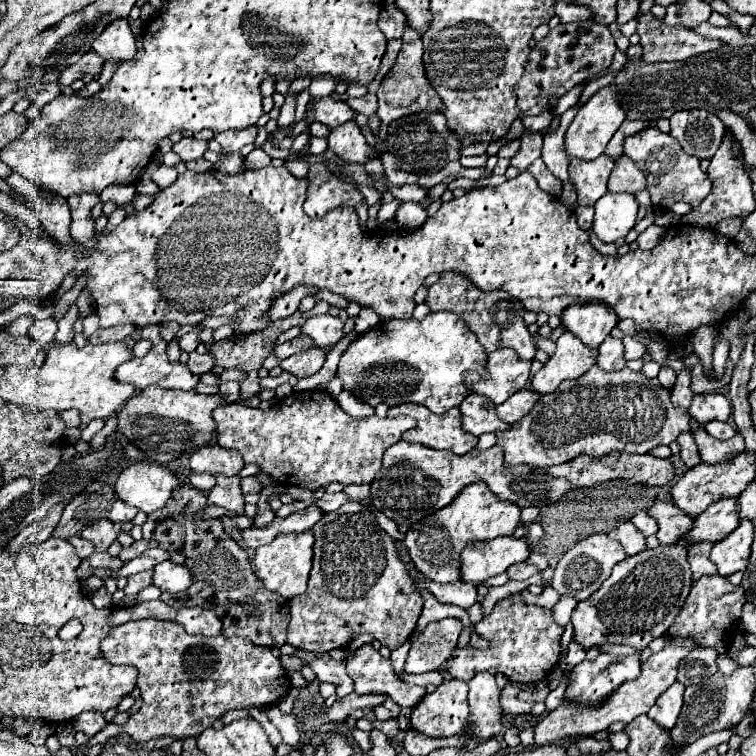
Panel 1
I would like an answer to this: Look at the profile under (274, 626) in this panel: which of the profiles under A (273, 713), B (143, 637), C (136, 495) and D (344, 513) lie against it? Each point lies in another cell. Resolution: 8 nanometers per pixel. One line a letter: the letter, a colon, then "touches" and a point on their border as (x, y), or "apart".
A: apart
B: touches (245, 638)
C: touches (168, 502)
D: touches (289, 620)

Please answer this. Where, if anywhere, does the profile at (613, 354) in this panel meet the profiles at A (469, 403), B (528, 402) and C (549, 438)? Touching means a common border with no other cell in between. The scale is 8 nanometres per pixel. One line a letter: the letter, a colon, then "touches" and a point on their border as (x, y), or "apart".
A: apart
B: apart
C: touches (609, 371)

